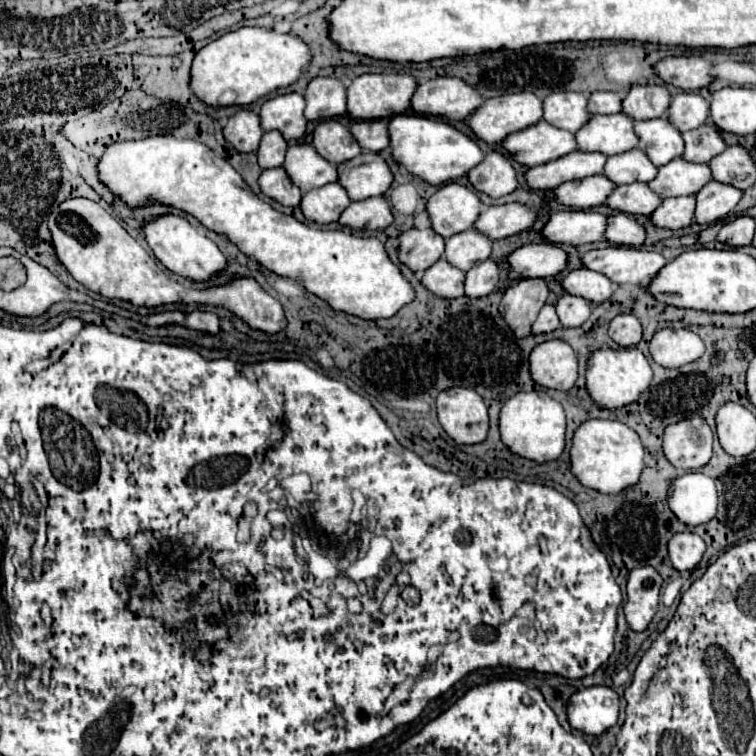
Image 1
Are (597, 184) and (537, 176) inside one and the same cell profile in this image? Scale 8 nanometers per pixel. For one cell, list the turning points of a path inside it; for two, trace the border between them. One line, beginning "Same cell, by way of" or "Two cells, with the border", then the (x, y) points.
Two cells, with the border (553, 190), (557, 189), (559, 186), (562, 186), (562, 183), (567, 183), (578, 179), (590, 178), (592, 177), (592, 175), (604, 174)

